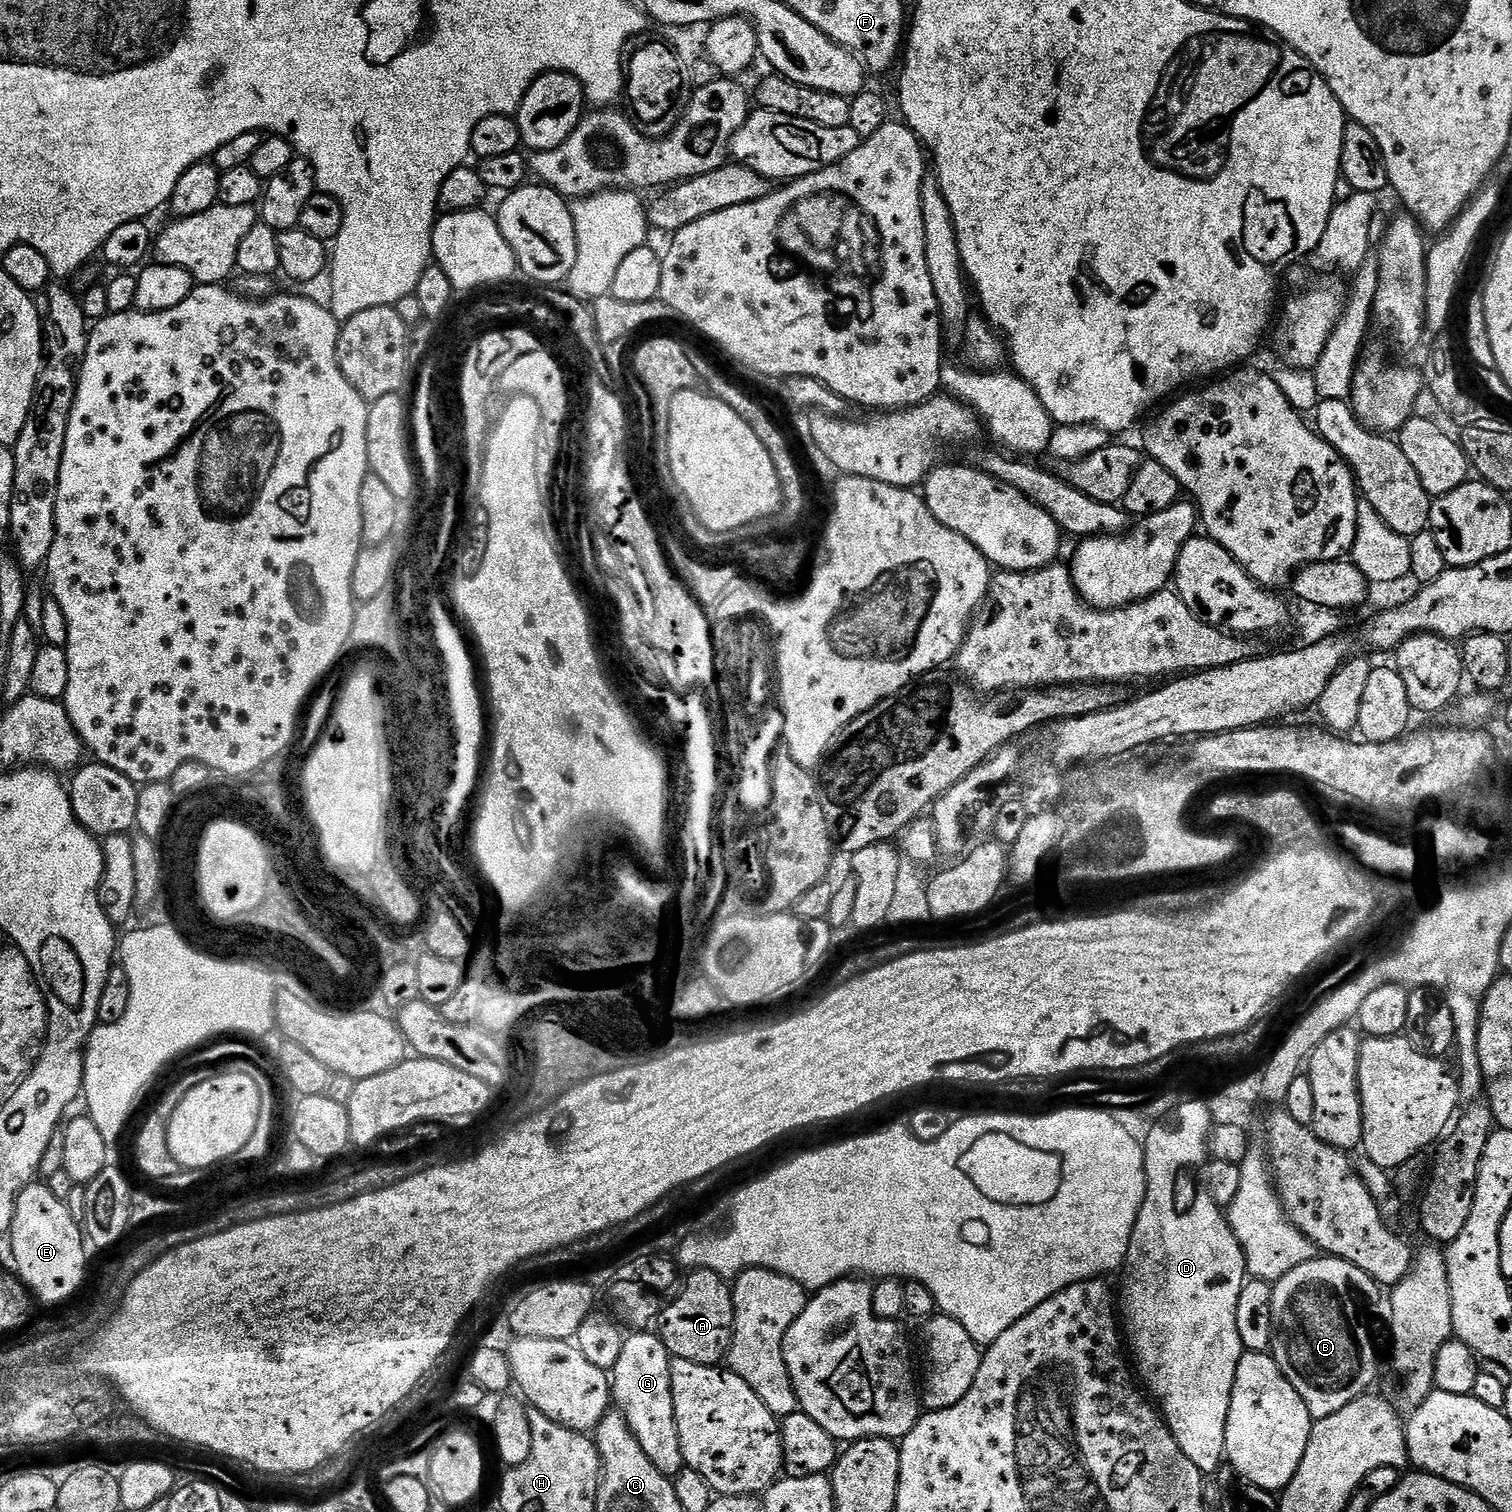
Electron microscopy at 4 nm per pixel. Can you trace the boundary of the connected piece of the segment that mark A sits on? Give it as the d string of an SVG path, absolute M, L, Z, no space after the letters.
M697 1268L687 1273L678 1295L670 1306L660 1315L658 1335L664 1340L669 1353L675 1358L686 1358L686 1362L719 1365L727 1357L728 1347L732 1345L732 1323L734 1322L734 1306L732 1305L732 1289L725 1277L714 1274L714 1270Z

